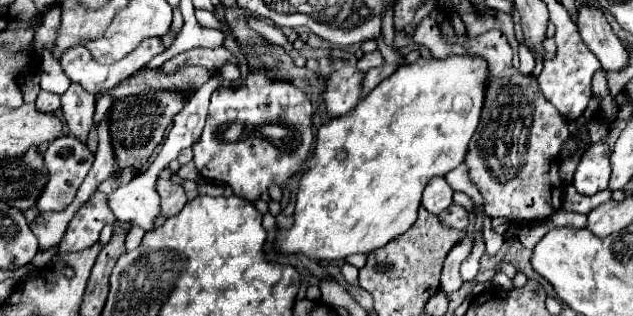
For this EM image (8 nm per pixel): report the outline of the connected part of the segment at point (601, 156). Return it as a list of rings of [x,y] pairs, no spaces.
[[[605,141],[591,143],[587,147],[587,151],[583,153],[577,165],[575,179],[573,179],[573,187],[581,195],[595,195],[597,191],[607,189],[609,175],[611,175],[609,155],[611,155],[611,147]]]

